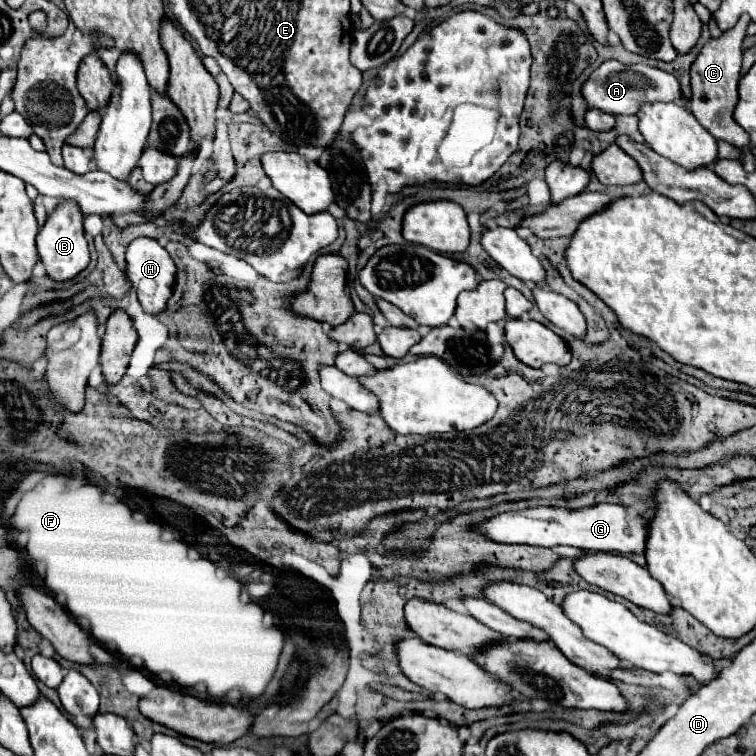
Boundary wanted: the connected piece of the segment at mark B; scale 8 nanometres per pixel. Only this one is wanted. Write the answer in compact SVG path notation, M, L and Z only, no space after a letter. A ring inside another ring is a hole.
M61 199L59 205L47 215L47 221L37 235L37 251L41 261L45 263L47 275L53 277L55 281L73 279L81 269L87 267L89 249L87 249L85 231L83 231L83 213L77 207L77 203Z

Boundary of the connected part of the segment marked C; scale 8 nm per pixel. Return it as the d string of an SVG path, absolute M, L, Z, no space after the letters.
M741 15L737 21L737 27L731 31L723 31L721 37L709 39L703 49L699 51L697 59L691 65L691 113L697 117L697 121L713 133L717 139L723 139L727 143L733 143L741 149L745 149L745 155L741 157L743 165L747 171L753 171L755 157L749 153L749 135L733 121L733 109L739 101L737 95L737 81L739 81L739 71L741 71L741 45L745 37L745 29L749 25L749 15Z

